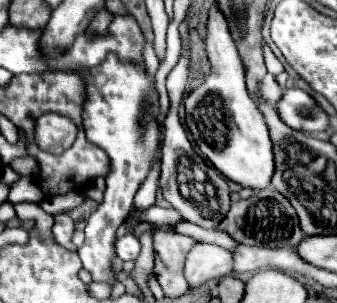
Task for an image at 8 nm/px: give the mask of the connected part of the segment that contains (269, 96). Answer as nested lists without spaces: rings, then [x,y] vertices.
[[[267,74],[267,76],[261,80],[261,84],[259,84],[259,98],[261,98],[265,104],[271,104],[271,106],[275,106],[275,104],[279,102],[279,98],[281,98],[281,88],[279,88],[279,84],[275,82],[275,76]]]

